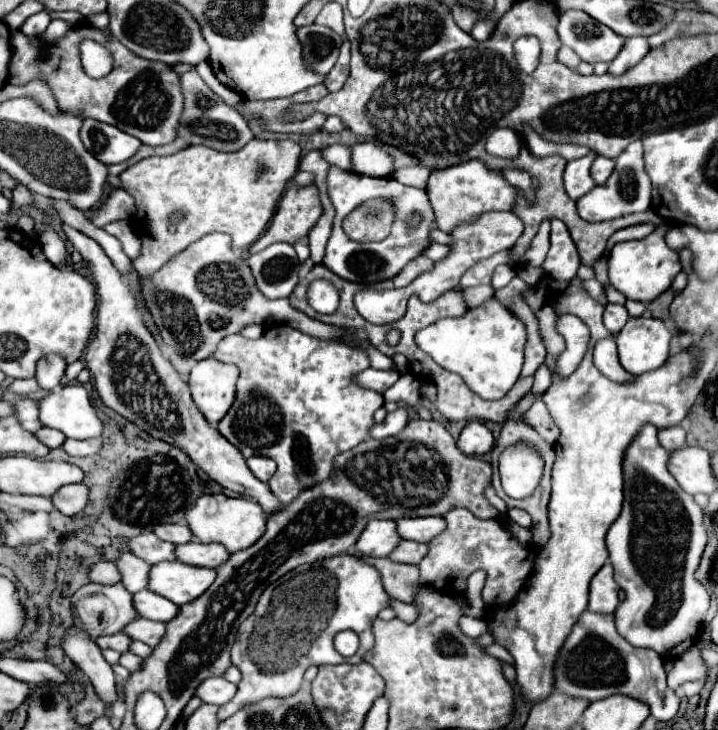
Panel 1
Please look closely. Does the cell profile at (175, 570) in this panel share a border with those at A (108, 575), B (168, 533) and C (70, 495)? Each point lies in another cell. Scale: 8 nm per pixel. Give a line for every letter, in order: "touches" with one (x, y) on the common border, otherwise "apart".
A: apart
B: apart
C: apart

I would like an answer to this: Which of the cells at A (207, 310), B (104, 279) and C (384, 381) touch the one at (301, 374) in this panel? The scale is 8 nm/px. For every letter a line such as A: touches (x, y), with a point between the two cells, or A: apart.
A: touches (325, 340)
B: touches (229, 441)
C: touches (365, 386)

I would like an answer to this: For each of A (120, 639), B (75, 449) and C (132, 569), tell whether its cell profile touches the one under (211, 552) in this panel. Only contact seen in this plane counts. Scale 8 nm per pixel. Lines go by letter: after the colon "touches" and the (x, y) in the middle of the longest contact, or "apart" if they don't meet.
A: apart
B: apart
C: apart

